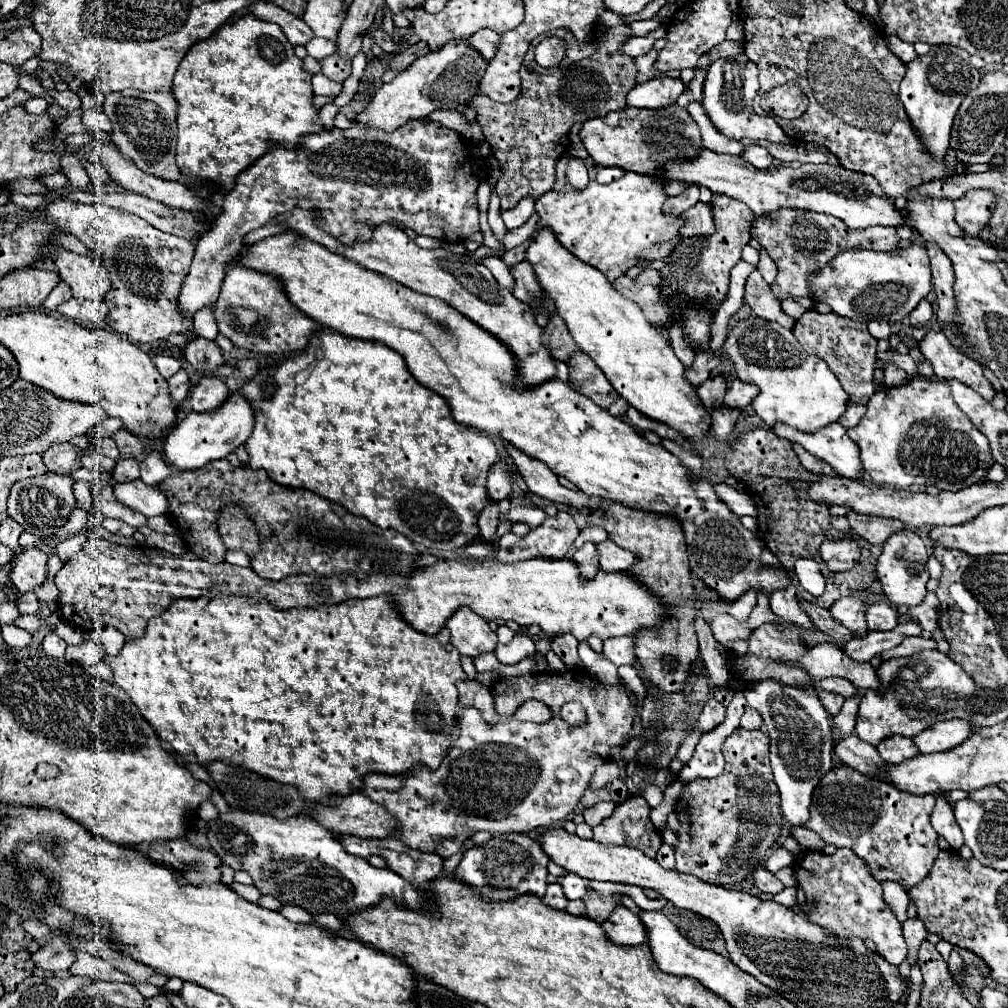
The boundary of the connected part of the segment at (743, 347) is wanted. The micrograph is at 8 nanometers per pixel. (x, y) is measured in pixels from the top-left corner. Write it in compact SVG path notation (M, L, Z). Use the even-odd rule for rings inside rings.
M757 316L739 320L731 328L725 350L737 370L737 378L759 386L761 392L753 400L753 408L769 428L775 422L783 422L797 430L813 432L837 422L845 414L849 396L837 376L819 356L809 356L793 332L777 322L767 322Z

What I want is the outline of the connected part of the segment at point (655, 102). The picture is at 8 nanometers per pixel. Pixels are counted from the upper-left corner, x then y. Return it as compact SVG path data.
M653 78L649 82L637 84L629 92L627 106L663 108L663 106L673 104L683 90L685 90L685 84L679 78Z

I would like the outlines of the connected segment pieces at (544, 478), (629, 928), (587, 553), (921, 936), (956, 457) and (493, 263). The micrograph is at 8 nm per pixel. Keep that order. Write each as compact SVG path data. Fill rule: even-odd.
M505 442L505 448L507 448L507 454L511 456L513 464L521 472L523 480L527 482L527 486L533 494L537 494L537 496L541 496L541 498L545 498L553 504L563 504L563 506L569 506L569 508L579 508L579 510L581 508L587 508L587 510L597 508L597 506L591 504L589 496L585 496L583 492L573 492L573 490L563 488L557 482L557 476L547 468L545 462L523 454L521 450L513 448L507 442Z
M617 906L611 914L609 920L601 922L601 928L605 930L605 936L619 946L637 946L645 944L645 928L639 920L637 914L627 910L625 906Z
M587 542L583 544L575 554L573 560L577 560L577 564L581 564L581 576L593 576L593 572L597 572L599 568L599 554L595 544Z
M909 918L909 920L903 922L903 936L905 936L905 942L907 942L907 962L909 962L909 966L915 966L919 946L927 938L927 930L925 930L921 920Z
M911 376L911 380L897 388L877 390L869 402L867 412L855 428L849 428L847 434L859 446L863 470L869 478L879 486L889 486L897 490L905 490L913 484L917 486L937 486L939 490L961 490L971 484L981 484L987 480L987 470L993 466L993 456L989 450L989 440L975 428L973 422L961 412L961 408L953 402L947 384L933 382L937 376Z
M489 256L489 258L483 260L483 264L489 268L489 272L495 276L495 280L497 280L503 288L509 288L509 290L513 288L513 276L511 276L507 264L505 264L501 258Z

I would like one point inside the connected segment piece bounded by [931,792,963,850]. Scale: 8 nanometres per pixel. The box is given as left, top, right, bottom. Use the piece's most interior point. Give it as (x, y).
(942, 820)

